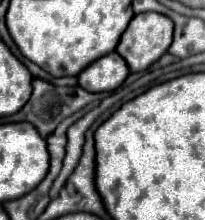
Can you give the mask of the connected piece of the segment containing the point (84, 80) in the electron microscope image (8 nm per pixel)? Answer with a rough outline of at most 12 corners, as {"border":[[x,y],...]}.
{"border":[[112,51],[78,75],[92,93],[114,91],[130,73]]}

